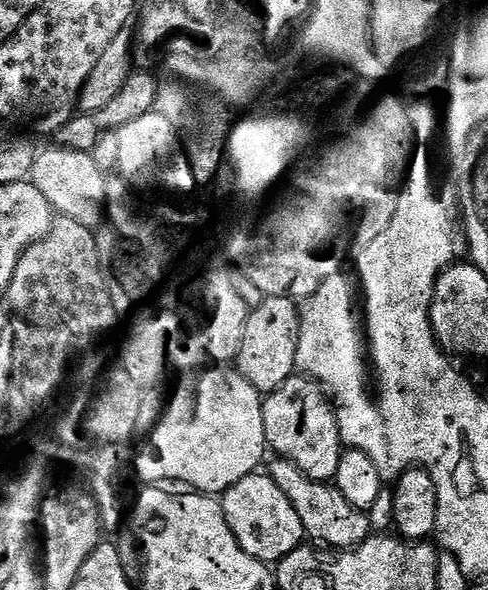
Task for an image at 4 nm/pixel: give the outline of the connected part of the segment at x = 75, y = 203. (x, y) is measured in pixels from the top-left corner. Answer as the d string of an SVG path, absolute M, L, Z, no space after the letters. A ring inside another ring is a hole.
M51 144L48 150L40 149L36 153L29 175L29 181L45 192L45 200L49 200L52 210L92 228L100 225L109 197L107 178L95 156L85 150Z

